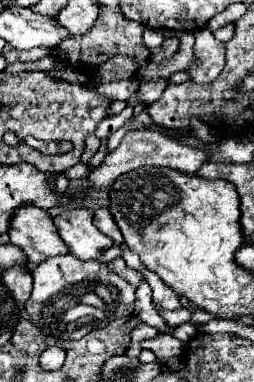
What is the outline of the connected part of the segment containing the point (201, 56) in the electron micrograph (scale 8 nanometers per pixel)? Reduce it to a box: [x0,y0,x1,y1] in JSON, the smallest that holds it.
[187,27,225,83]

